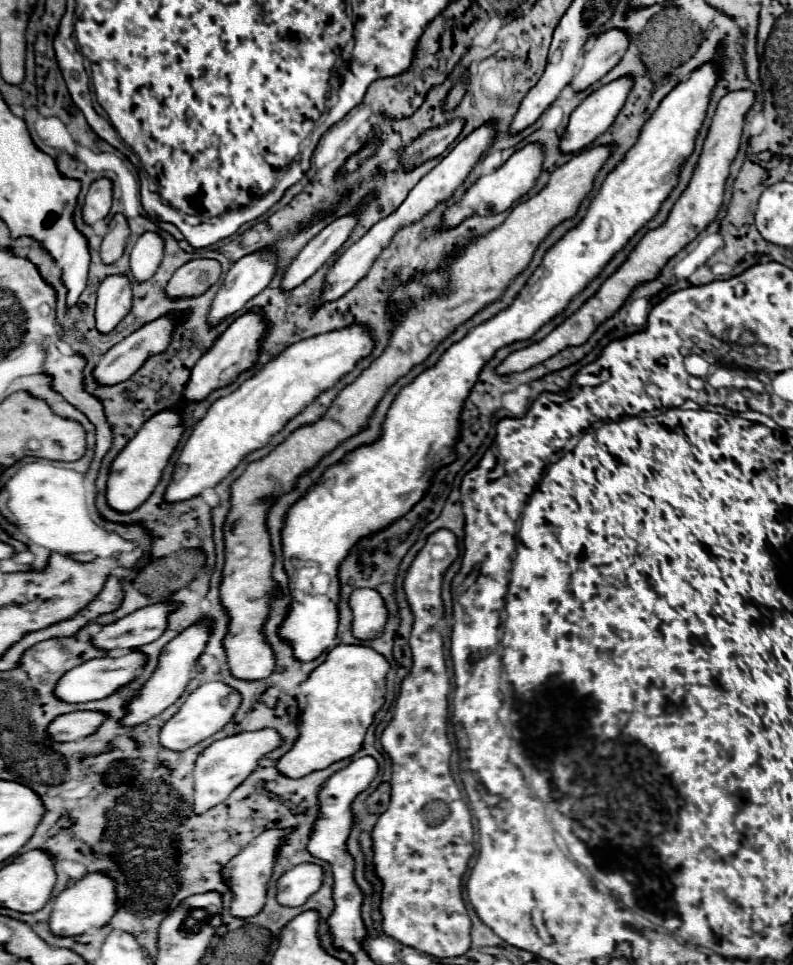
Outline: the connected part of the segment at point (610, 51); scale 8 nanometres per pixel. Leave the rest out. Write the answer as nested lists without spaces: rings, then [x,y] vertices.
[[[609,29],[601,33],[595,43],[591,43],[583,55],[583,65],[575,73],[571,87],[573,91],[585,91],[589,85],[607,75],[623,57],[629,47],[629,35],[619,29]]]

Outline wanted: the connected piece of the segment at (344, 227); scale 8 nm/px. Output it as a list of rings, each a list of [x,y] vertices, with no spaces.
[[[357,215],[337,217],[335,221],[331,221],[291,261],[291,265],[287,267],[287,271],[283,275],[281,289],[283,291],[291,291],[291,289],[299,287],[301,283],[305,283],[323,263],[327,263],[327,259],[331,259],[337,253],[337,249],[347,241],[347,237],[351,235],[355,225],[357,225]]]

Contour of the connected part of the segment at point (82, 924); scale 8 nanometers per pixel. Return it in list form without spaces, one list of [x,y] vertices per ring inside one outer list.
[[[103,873],[85,875],[81,881],[69,885],[59,897],[53,901],[53,913],[49,919],[51,933],[57,937],[75,937],[83,935],[95,927],[103,927],[115,913],[115,885]]]

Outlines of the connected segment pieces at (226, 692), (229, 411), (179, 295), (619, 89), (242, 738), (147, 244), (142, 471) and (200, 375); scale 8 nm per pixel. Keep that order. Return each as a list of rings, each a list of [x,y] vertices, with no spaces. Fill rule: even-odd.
[[[213,681],[213,683],[205,683],[205,685],[197,687],[185,699],[185,703],[179,707],[179,711],[161,727],[159,745],[169,751],[185,751],[185,749],[197,745],[199,741],[211,737],[213,733],[217,733],[231,721],[231,717],[235,715],[237,707],[239,707],[239,701],[241,701],[239,693],[235,693],[231,687],[227,687],[221,681]]]
[[[351,325],[339,331],[303,339],[281,351],[253,377],[249,377],[237,391],[217,399],[193,425],[191,435],[175,465],[171,483],[165,491],[165,501],[189,501],[199,497],[205,489],[215,487],[241,463],[247,453],[261,449],[275,433],[285,427],[289,419],[301,413],[319,393],[331,389],[357,365],[359,359],[367,357],[371,349],[373,339],[369,329],[363,325]]]
[[[197,259],[183,265],[169,281],[165,295],[169,299],[185,299],[185,297],[199,297],[211,285],[217,283],[221,275],[221,265],[215,259]]]
[[[621,77],[621,79],[617,79],[617,81],[609,83],[609,85],[605,85],[605,87],[597,89],[597,91],[593,91],[593,93],[571,113],[569,125],[567,125],[567,129],[565,129],[563,137],[561,137],[561,141],[559,141],[561,153],[577,153],[577,151],[583,151],[583,149],[585,149],[587,145],[591,145],[601,133],[605,133],[605,131],[611,127],[611,123],[615,121],[617,113],[621,111],[623,103],[625,103],[625,99],[627,99],[627,95],[629,95],[629,91],[631,91],[631,85],[633,85],[631,77]]]
[[[273,729],[239,733],[239,735],[225,737],[221,741],[211,743],[205,751],[201,751],[201,755],[195,761],[195,769],[193,769],[193,777],[195,777],[195,783],[193,783],[193,789],[195,789],[193,813],[201,815],[207,809],[225,801],[229,797],[229,793],[249,777],[249,773],[257,767],[257,761],[279,745],[281,745],[281,737]]]
[[[145,233],[139,237],[131,253],[131,275],[135,281],[145,283],[155,275],[163,259],[163,239],[157,233]]]
[[[161,411],[137,431],[137,435],[123,447],[123,451],[111,463],[107,477],[107,505],[111,509],[119,513],[131,513],[143,501],[147,501],[147,497],[159,483],[173,449],[177,447],[181,433],[183,433],[183,423],[181,423],[181,413],[177,411]]]
[[[245,313],[239,319],[235,319],[227,331],[215,341],[215,345],[197,361],[197,365],[191,371],[191,381],[185,389],[185,399],[187,401],[201,401],[205,399],[213,389],[225,387],[231,381],[237,379],[239,373],[243,373],[245,369],[251,369],[257,361],[257,353],[259,353],[259,343],[263,339],[267,331],[267,323],[265,319],[261,319],[261,313]]]

